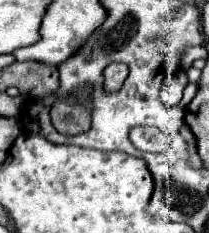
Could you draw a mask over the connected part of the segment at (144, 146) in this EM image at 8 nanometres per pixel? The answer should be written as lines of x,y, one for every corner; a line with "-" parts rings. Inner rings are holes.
137,126
131,129
129,137
133,145
142,151
161,153
171,149
171,140
167,133
157,127

